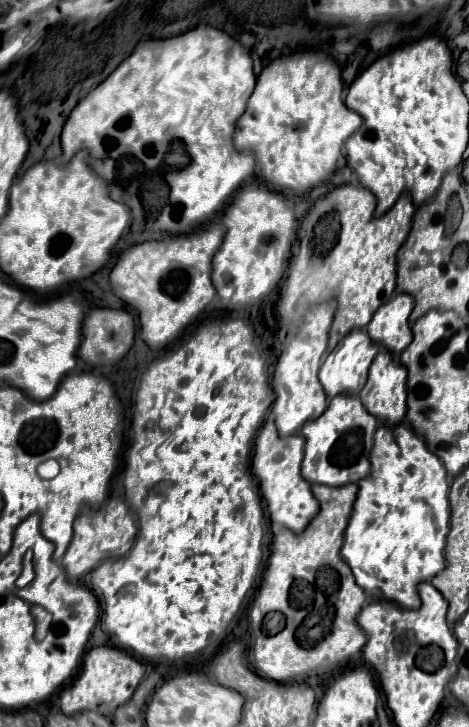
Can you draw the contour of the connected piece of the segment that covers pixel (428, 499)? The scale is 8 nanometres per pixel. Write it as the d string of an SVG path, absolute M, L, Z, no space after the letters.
M402 422L402 424L382 424L378 430L376 430L376 436L374 436L374 448L370 452L370 464L372 464L372 470L370 470L370 476L362 478L358 482L360 490L358 490L358 498L354 502L354 510L352 510L352 516L350 516L350 522L348 522L348 528L346 528L346 534L344 534L344 546L342 546L342 558L346 560L346 564L352 568L354 572L354 578L356 578L356 584L362 586L372 598L376 600L392 600L396 602L398 606L402 608L418 608L420 606L420 598L418 598L418 584L424 582L424 580L430 580L434 578L442 568L444 568L444 544L446 544L446 536L450 532L448 524L450 524L450 502L448 502L448 488L450 488L450 482L448 482L448 474L446 474L446 468L444 464L440 464L438 456L434 456L434 452L430 452L430 448L426 448L426 440L422 440L422 436L418 436L414 432L414 428L410 428L408 422Z

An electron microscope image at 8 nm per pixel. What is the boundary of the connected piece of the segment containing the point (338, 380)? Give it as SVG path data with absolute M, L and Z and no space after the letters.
M352 330L348 332L338 344L336 348L326 356L322 368L320 368L320 384L322 388L326 390L328 398L334 398L336 394L358 394L366 382L366 376L368 376L368 368L374 360L374 356L378 354L380 346L374 344L374 340L370 340L370 336L366 334L366 330Z

